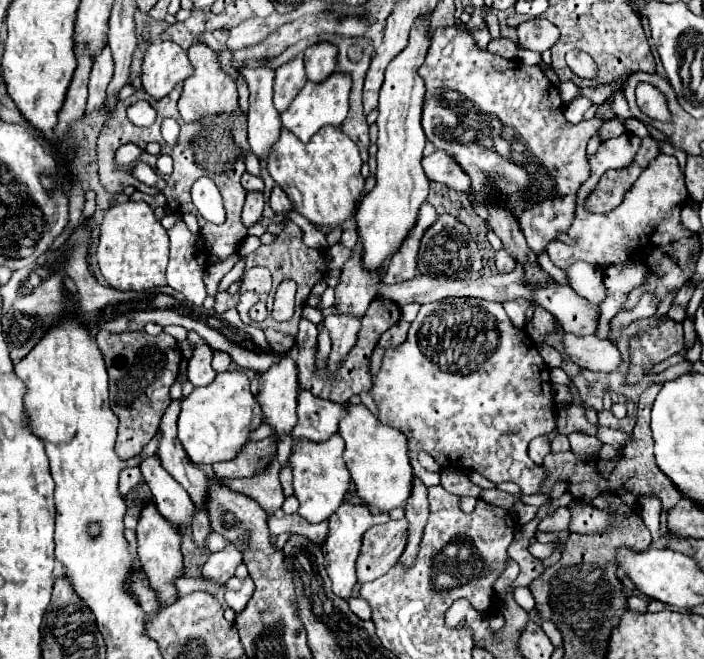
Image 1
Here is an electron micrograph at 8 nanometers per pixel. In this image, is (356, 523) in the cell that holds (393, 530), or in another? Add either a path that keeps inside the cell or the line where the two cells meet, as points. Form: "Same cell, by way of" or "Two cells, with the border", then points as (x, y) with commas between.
Two cells, with the border (357, 582), (356, 561), (360, 556), (364, 533), (368, 529), (370, 529), (370, 527), (373, 527), (377, 524), (387, 523), (390, 520)

